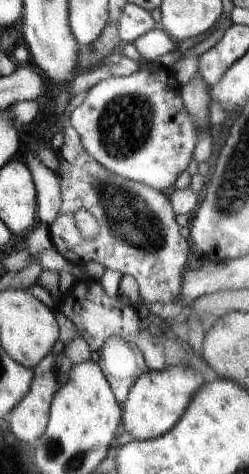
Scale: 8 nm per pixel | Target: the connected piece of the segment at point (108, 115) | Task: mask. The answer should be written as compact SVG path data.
M141 62L140 69L138 69L136 73L129 76L112 76L99 81L93 88L90 88L82 104L71 112L68 119L70 120L70 125L78 132L84 149L106 169L109 169L117 176L123 177L125 180L142 182L154 189L169 194L169 192L174 189L174 182L178 179L180 173L187 169L189 163L193 160L193 151L198 138L197 127L194 125L193 119L181 98L181 86L171 71L160 67L156 62Z

